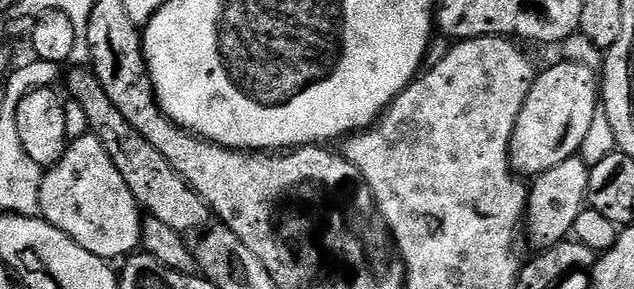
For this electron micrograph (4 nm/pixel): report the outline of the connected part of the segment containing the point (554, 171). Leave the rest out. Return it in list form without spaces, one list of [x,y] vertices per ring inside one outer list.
[[[579,155],[571,156],[542,172],[534,178],[528,191],[528,213],[526,215],[526,234],[533,251],[549,250],[565,241],[570,235],[574,221],[583,210],[589,193],[590,171],[588,164]]]

